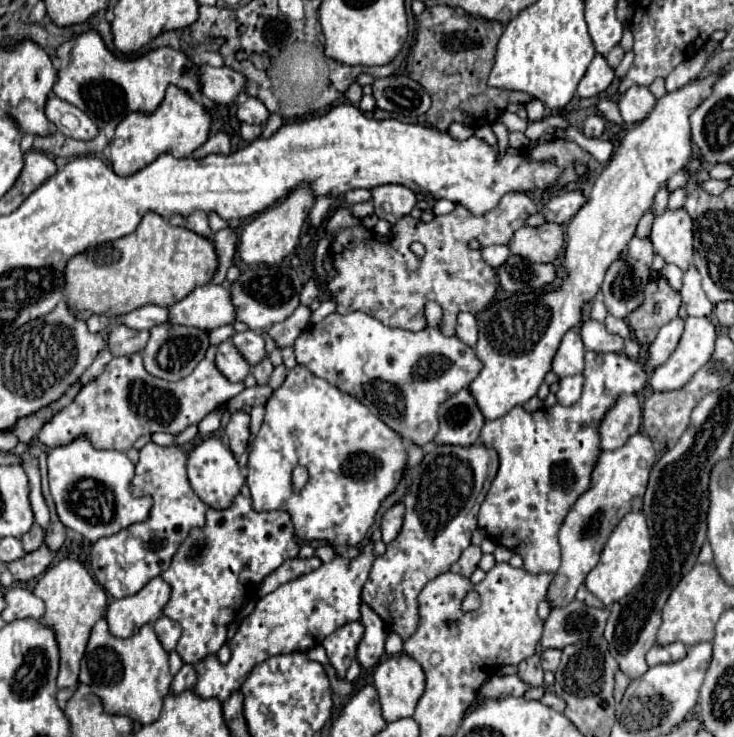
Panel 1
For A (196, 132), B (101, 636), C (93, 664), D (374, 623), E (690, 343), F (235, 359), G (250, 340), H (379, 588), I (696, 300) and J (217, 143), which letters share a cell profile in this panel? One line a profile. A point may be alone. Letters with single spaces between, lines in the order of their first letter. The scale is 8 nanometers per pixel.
A
B C
D
E
F
G
H
I
J

